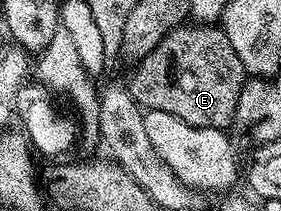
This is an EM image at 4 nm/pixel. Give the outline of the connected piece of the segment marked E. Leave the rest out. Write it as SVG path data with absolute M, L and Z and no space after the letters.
M213 23L178 25L165 36L159 47L155 47L155 51L136 62L132 69L127 88L142 110L167 111L167 115L175 115L175 119L183 119L183 123L191 123L191 127L222 131L228 130L234 122L235 107L247 80L243 62L239 55L235 55L235 47L231 47L231 39L227 39L224 29Z

